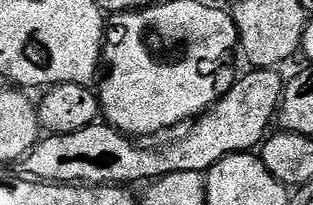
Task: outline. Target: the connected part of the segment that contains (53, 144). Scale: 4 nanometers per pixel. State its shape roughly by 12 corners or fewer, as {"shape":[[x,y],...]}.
{"shape":[[234,79],[178,140],[144,148],[104,122],[42,135],[34,180],[86,186],[204,174],[253,152],[286,81]]}

